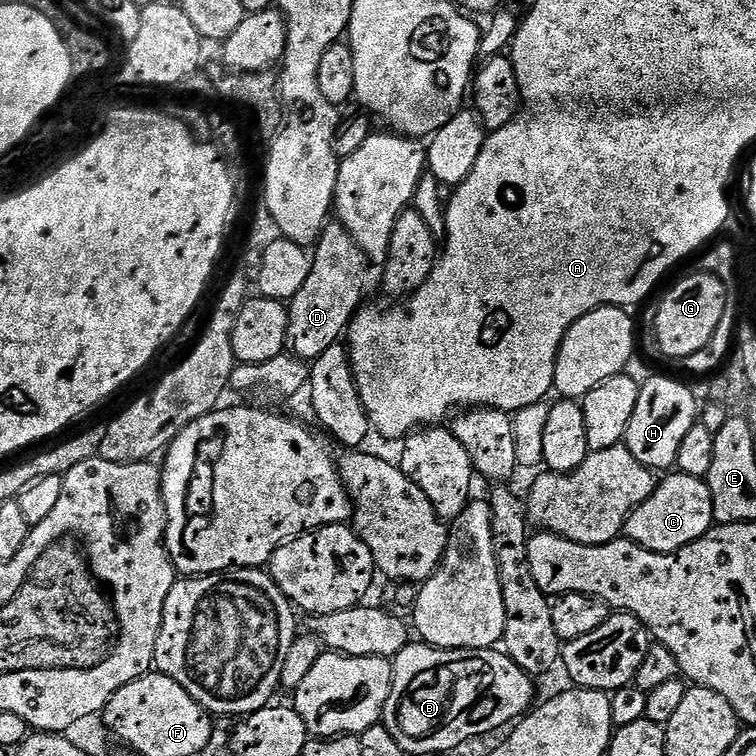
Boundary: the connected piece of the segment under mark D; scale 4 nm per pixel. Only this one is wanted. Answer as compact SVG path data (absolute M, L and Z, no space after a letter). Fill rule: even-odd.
M329 222L314 245L311 261L309 277L287 305L286 348L292 356L305 362L314 361L318 354L330 350L352 323L364 296L366 257L343 224Z

